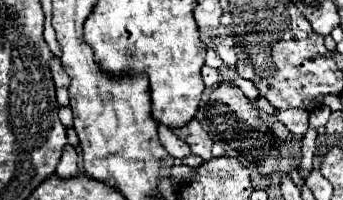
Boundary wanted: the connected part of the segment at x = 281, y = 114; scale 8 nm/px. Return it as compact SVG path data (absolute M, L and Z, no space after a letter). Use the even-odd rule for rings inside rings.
M302 109L276 110L274 114L294 136L303 136L309 128L309 113Z

